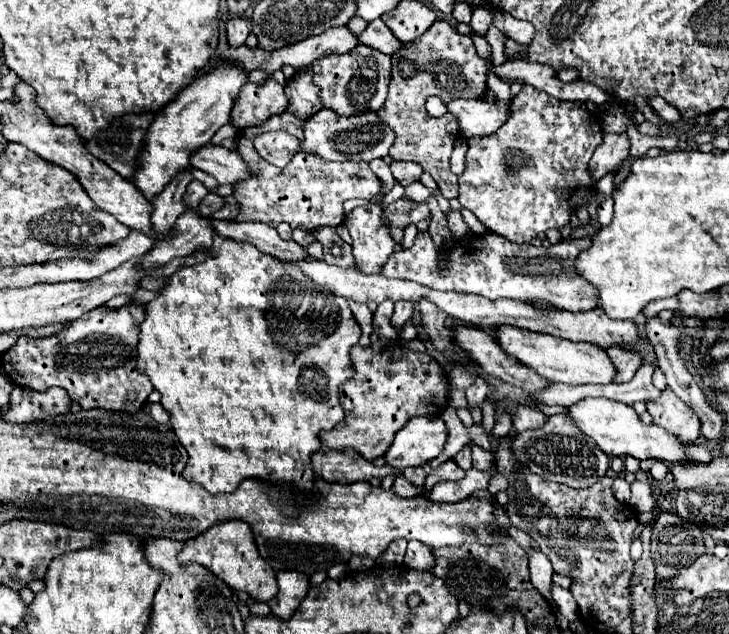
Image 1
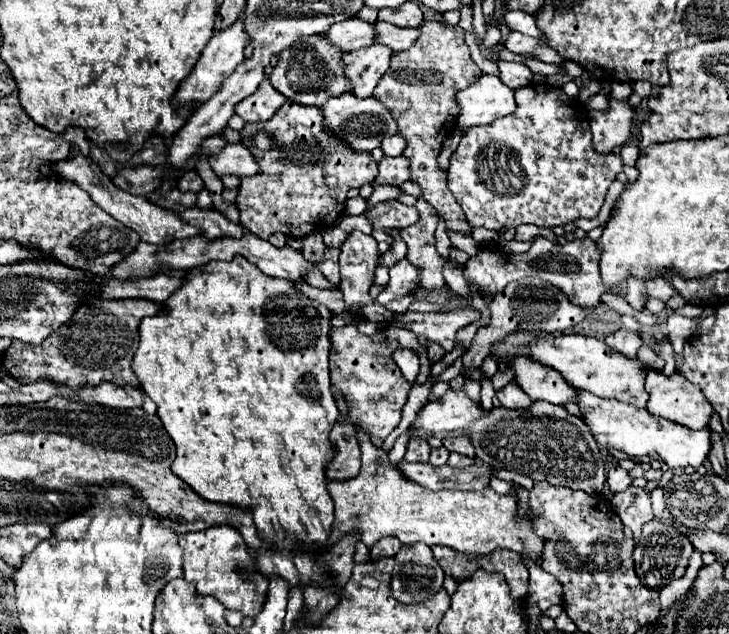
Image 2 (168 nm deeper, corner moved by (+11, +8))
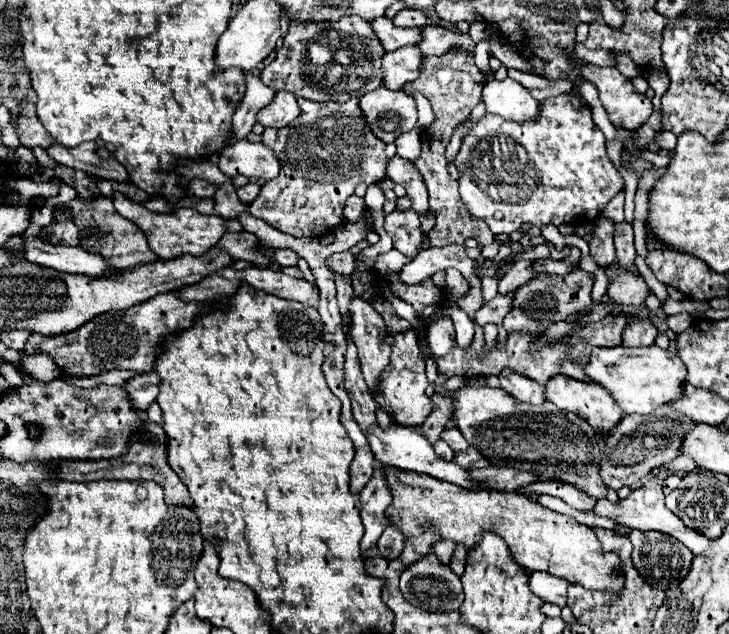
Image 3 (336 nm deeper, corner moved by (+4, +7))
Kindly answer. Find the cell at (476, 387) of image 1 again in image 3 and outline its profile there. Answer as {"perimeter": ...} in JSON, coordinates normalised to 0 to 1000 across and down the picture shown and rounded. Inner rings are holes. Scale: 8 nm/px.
{"perimeter":[[[789,426],[778,435],[761,432],[737,432],[728,445],[709,454],[706,486],[695,495],[690,514],[693,521],[717,521],[717,524],[748,524],[759,508],[789,502],[800,495],[811,483],[811,451],[816,445],[816,432]]]}

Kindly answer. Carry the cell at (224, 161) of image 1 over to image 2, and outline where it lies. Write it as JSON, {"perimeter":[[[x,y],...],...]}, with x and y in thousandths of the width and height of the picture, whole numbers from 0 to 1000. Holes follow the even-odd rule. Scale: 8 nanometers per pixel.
{"perimeter":[[[310,229],[296,244],[291,244],[288,263],[299,279],[307,276],[324,276],[324,279],[340,279],[354,273],[354,257],[348,254],[346,241],[335,229]]]}

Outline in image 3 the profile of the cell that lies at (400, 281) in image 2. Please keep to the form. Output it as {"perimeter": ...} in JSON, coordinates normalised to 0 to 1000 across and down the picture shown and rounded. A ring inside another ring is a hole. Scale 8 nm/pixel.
{"perimeter":[[[616,385],[608,391],[586,391],[575,397],[550,429],[550,442],[556,448],[575,448],[591,438],[599,426],[627,423],[643,445],[643,451],[660,451],[660,442],[649,429],[649,410],[641,407],[635,385]]]}

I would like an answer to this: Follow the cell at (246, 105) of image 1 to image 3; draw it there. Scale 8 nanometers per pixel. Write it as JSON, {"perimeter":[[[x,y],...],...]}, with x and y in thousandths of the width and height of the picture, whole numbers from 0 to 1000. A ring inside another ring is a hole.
{"perimeter":[[[380,145],[369,170],[361,170],[355,177],[353,192],[372,202],[388,202],[399,189],[405,189],[410,180],[413,180],[413,170],[407,164],[407,155],[399,151],[399,145]]]}

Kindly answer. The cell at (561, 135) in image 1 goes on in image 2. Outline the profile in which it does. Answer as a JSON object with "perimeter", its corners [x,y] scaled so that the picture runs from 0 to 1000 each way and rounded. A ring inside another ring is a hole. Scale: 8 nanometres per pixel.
{"perimeter":[[[727,131],[727,134],[719,134],[719,137],[711,137],[705,140],[705,153],[708,153],[708,175],[689,185],[689,188],[680,188],[678,194],[672,197],[661,197],[661,200],[647,200],[647,207],[636,210],[634,213],[634,222],[628,229],[628,235],[620,241],[617,248],[617,263],[615,263],[615,295],[617,301],[623,304],[628,323],[634,326],[642,352],[647,358],[658,355],[658,358],[667,358],[667,361],[678,361],[678,364],[689,364],[694,358],[713,358],[719,352],[730,352],[735,358],[760,358],[760,355],[776,355],[776,352],[785,352],[796,342],[801,345],[815,345],[829,320],[829,311],[831,311],[831,301],[837,295],[837,289],[842,285],[842,279],[855,268],[855,252],[849,244],[835,241],[833,244],[818,244],[818,238],[812,238],[812,213],[809,213],[809,197],[807,197],[807,172],[798,166],[796,172],[796,159],[793,156],[782,156],[771,140],[765,137],[754,137],[749,131]]]}

